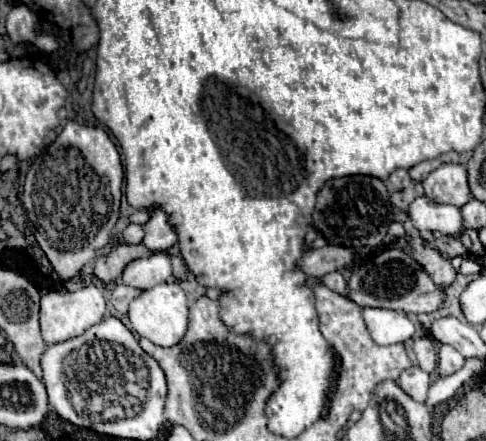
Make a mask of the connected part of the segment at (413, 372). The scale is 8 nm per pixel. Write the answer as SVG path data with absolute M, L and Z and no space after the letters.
M412 366L400 374L396 380L398 386L416 402L424 402L430 388L430 374L426 374L420 366Z

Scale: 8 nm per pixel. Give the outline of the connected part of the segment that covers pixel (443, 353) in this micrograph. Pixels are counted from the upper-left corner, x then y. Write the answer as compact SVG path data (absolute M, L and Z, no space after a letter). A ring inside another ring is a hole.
M440 344L440 350L438 350L438 374L440 376L448 376L448 374L454 374L462 368L464 364L464 356L448 346L448 344Z

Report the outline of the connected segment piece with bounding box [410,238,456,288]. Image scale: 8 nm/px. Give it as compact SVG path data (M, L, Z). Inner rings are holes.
M414 238L410 242L412 250L414 250L414 260L418 260L418 264L424 268L424 272L434 280L434 284L438 284L438 288L448 288L454 278L456 272L450 264L450 258L446 258L442 252L428 248L422 244L422 240Z

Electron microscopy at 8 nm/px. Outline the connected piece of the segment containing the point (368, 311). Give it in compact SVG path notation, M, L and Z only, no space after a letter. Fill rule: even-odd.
M364 308L362 316L376 344L390 346L406 342L408 338L414 336L414 324L404 312L386 310L386 308Z

